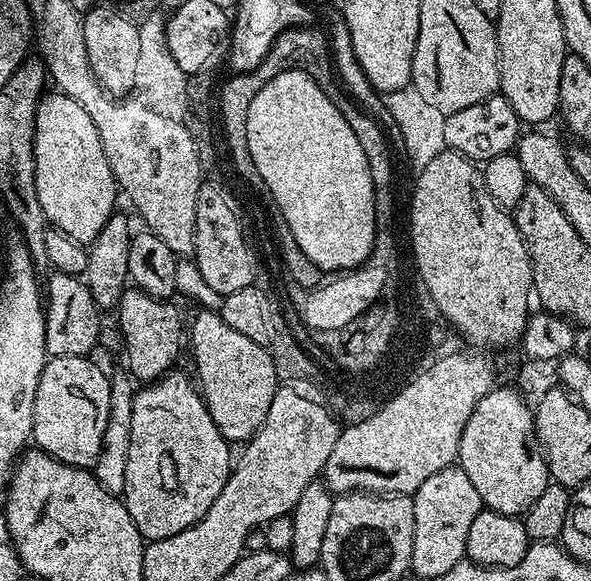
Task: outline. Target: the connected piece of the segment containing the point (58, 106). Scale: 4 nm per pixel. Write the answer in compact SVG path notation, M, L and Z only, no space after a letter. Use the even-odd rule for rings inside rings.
M62 92L44 93L39 100L35 113L35 183L37 184L37 200L41 200L41 208L45 212L48 223L54 229L65 232L73 240L90 244L97 240L101 228L116 213L115 194L117 183L109 168L109 160L101 148L101 136L97 128L93 128L93 120L89 120L89 112L77 104L77 100Z

